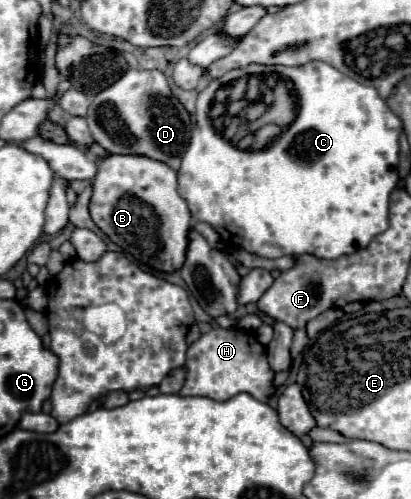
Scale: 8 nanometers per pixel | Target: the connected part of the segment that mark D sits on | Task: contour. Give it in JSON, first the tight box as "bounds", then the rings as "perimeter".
{"bounds":[86,70,192,170],"perimeter":[[[126,70],[120,80],[116,80],[112,86],[108,86],[104,92],[98,92],[88,108],[86,122],[90,126],[90,134],[94,136],[96,144],[100,144],[110,154],[144,154],[148,158],[160,160],[168,164],[170,168],[178,170],[182,154],[188,148],[192,122],[186,108],[180,104],[180,100],[170,92],[168,80],[158,70]]]}

